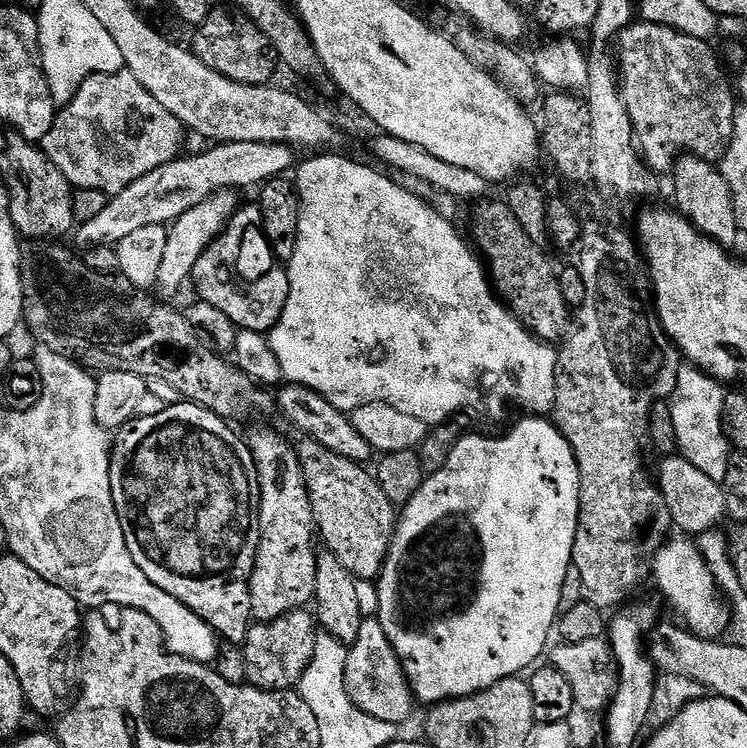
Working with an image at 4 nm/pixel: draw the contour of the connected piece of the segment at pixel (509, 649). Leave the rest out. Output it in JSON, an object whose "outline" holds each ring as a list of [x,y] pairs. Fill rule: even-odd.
{"outline":[[[528,414],[523,418],[525,420],[518,421],[505,436],[500,436],[497,440],[473,434],[461,437],[452,448],[444,468],[429,475],[418,494],[414,494],[414,498],[410,498],[410,502],[403,505],[399,513],[388,557],[375,585],[375,615],[382,622],[382,630],[386,630],[386,638],[390,638],[390,646],[394,646],[398,654],[400,665],[404,667],[404,676],[408,685],[412,687],[413,697],[419,703],[421,700],[424,706],[441,704],[443,700],[473,696],[506,678],[527,673],[537,663],[535,660],[540,655],[545,655],[549,647],[548,635],[551,632],[553,634],[557,627],[558,617],[562,612],[560,599],[564,596],[564,583],[567,582],[568,572],[570,576],[572,568],[572,551],[580,517],[578,462],[574,458],[574,450],[570,450],[570,442],[562,438],[551,419],[540,414]]]}

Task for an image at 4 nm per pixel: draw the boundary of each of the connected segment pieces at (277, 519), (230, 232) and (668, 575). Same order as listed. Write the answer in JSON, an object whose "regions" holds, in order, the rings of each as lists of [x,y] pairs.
{"regions":[[[[260,428],[257,432],[247,433],[246,439],[248,449],[252,452],[256,463],[260,483],[260,541],[256,551],[256,565],[252,571],[252,581],[248,585],[250,586],[252,615],[257,621],[265,622],[281,619],[284,615],[313,603],[318,533],[316,520],[312,516],[308,491],[304,485],[304,475],[297,449],[291,448],[287,438],[279,436],[272,428]]],[[[252,202],[248,205],[245,203],[237,209],[232,219],[225,225],[224,231],[198,258],[190,280],[192,284],[196,283],[199,299],[205,304],[222,310],[226,318],[236,323],[237,329],[254,330],[265,334],[271,332],[272,327],[280,321],[288,301],[288,274],[282,267],[281,261],[272,253],[272,247],[264,233],[264,219],[259,203]]],[[[688,538],[680,539],[684,540],[669,539],[664,547],[656,553],[656,559],[653,560],[651,567],[651,571],[654,573],[654,580],[656,576],[656,584],[660,587],[661,594],[668,599],[669,606],[681,616],[679,619],[683,621],[688,631],[705,638],[721,637],[719,635],[723,631],[725,633],[730,626],[730,610],[726,605],[725,597],[722,595],[720,587],[716,585],[714,574],[710,574],[710,570],[706,566],[702,554],[696,549],[695,543]]]]}

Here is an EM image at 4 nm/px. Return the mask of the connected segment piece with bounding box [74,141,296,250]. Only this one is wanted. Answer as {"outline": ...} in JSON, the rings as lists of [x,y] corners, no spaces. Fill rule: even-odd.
{"outline":[[[238,141],[219,143],[209,148],[202,154],[171,160],[166,166],[151,171],[145,178],[138,178],[138,182],[111,197],[98,214],[75,229],[74,237],[81,244],[81,249],[118,245],[122,238],[134,234],[134,230],[142,230],[142,226],[171,225],[186,211],[221,190],[259,187],[268,180],[289,173],[295,165],[296,152],[289,144]]]}

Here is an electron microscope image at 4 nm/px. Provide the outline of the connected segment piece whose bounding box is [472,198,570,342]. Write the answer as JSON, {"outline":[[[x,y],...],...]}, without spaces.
{"outline":[[[481,199],[475,207],[476,213],[472,216],[475,247],[486,261],[486,272],[497,297],[516,313],[533,336],[545,342],[563,341],[570,331],[568,300],[556,281],[551,262],[544,257],[545,249],[534,243],[526,230],[522,230],[518,218],[514,218],[510,206],[503,199]]]}

